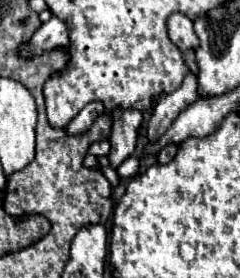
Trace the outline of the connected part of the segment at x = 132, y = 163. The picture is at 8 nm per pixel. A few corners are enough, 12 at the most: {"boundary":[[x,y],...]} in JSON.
{"boundary":[[129,157],[116,172],[120,178],[132,178],[138,172],[140,160]]}

